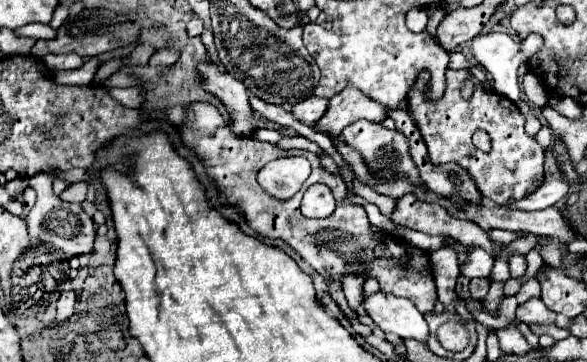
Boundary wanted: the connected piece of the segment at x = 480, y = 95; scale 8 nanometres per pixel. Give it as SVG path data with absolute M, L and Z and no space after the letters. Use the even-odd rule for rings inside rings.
M448 69L446 71L446 81L448 81L446 93L442 101L432 105L424 101L424 93L422 93L428 81L430 81L428 71L422 71L412 83L412 87L408 89L406 103L408 103L408 113L412 121L416 123L418 131L422 133L422 139L428 147L430 161L434 165L442 165L450 161L462 165L464 169L468 169L468 173L472 173L482 197L488 197L498 205L508 201L508 197L518 197L518 199L524 197L536 185L536 181L544 183L546 153L536 143L536 139L526 133L524 129L526 119L516 107L516 103L512 103L510 99L498 93L484 91L480 81L468 69L458 69L458 71ZM464 79L472 79L476 85L474 95L470 99L460 97L460 83ZM476 129L484 129L492 133L490 153L482 153L480 149L472 145L472 133Z

